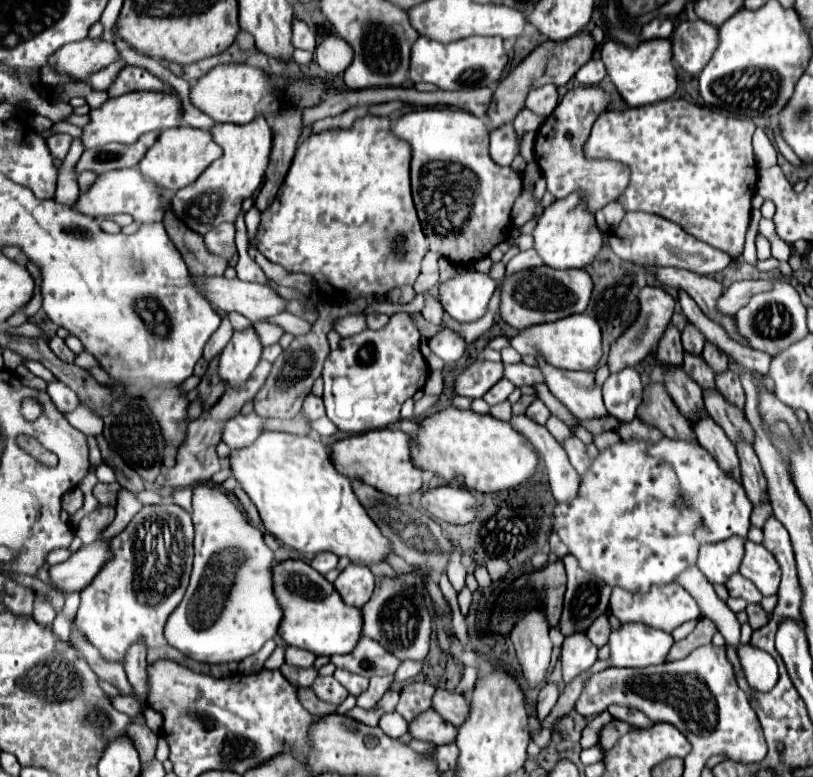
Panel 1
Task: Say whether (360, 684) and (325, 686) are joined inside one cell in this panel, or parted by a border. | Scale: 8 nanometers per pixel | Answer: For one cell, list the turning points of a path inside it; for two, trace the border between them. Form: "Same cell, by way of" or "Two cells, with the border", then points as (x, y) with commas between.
Two cells, with the border (333, 676), (334, 679), (338, 681), (338, 683), (341, 683), (349, 691), (349, 694)

